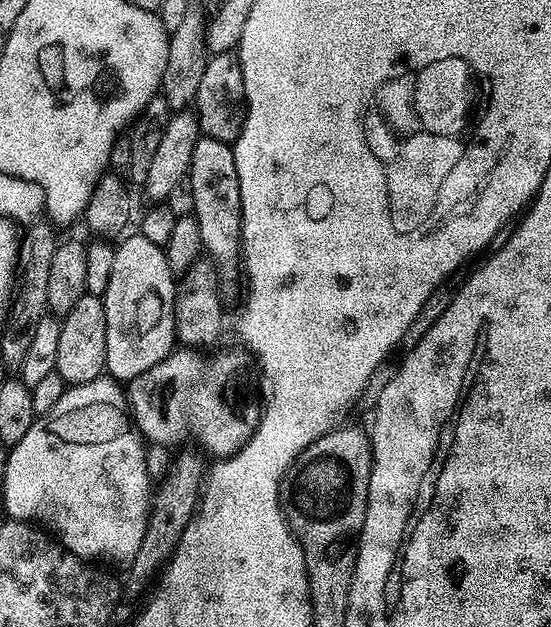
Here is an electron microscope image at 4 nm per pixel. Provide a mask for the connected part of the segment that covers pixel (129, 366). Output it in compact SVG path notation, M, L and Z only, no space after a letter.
M139 232L125 235L115 249L113 272L104 291L106 310L107 373L121 382L133 380L169 355L176 344L174 273L166 262L163 247Z

